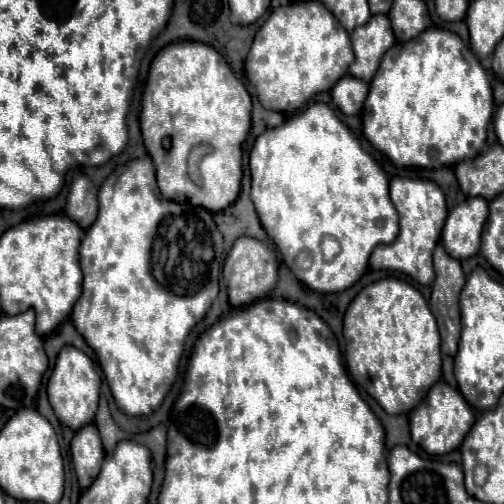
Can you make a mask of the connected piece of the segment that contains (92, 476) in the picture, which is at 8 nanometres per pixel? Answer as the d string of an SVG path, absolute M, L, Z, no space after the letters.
M88 424L76 432L70 444L70 452L80 488L86 490L96 480L96 474L100 472L104 460L104 448L94 424Z

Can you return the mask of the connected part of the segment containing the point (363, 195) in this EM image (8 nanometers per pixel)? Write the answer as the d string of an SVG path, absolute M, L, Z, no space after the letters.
M316 102L282 126L262 132L250 152L252 192L260 222L278 246L284 264L310 290L334 294L350 288L366 270L370 252L378 244L392 244L398 234L398 214L388 194L388 176L362 150L352 130L324 104Z

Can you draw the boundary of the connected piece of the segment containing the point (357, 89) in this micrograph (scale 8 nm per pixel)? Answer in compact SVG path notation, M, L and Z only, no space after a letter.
M352 76L340 78L340 82L336 82L336 86L332 88L332 100L346 116L358 114L362 110L366 96L368 96L368 84Z

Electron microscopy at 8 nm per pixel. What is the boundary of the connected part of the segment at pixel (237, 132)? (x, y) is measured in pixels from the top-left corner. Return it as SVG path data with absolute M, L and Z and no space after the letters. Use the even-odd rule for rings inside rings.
M174 42L160 50L150 66L150 76L142 96L140 128L144 146L156 166L162 196L174 202L184 198L188 204L202 206L210 212L220 212L234 204L242 186L241 146L250 132L250 110L252 102L244 84L234 76L228 62L224 64L224 58L212 46L202 42ZM164 138L170 138L168 150L162 146Z

